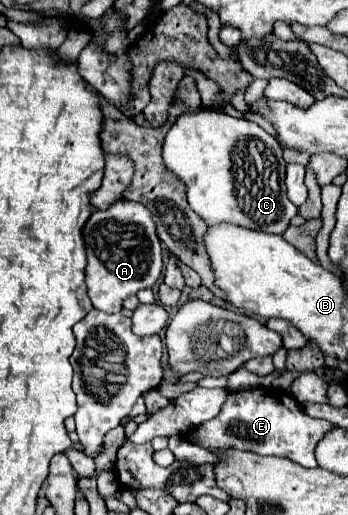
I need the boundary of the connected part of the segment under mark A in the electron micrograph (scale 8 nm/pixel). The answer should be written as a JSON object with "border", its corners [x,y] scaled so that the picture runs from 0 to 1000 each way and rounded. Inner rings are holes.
{"border":[[[336,390],[307,410],[273,410],[244,437],[250,480],[250,538],[256,577],[267,596],[336,608],[353,581],[388,573],[405,561],[440,557],[463,530],[463,468],[445,452],[445,429],[434,414],[382,390]]]}

